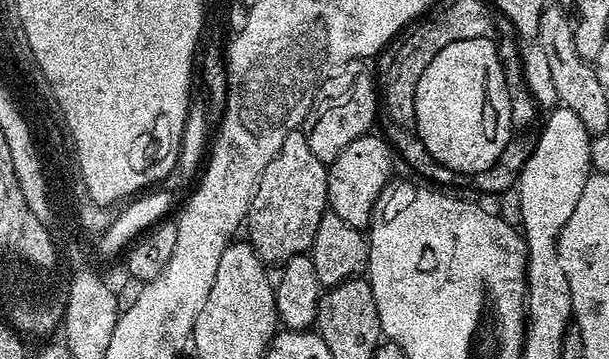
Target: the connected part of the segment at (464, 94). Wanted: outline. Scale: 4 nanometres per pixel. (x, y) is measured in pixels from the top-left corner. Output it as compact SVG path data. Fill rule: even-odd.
M478 36L477 38L469 38L468 40L458 40L449 46L440 48L438 54L433 58L433 62L429 62L425 66L425 74L421 74L420 82L417 83L417 98L415 99L415 121L417 122L417 130L421 142L425 146L425 150L429 150L429 154L441 166L447 168L448 173L455 174L460 172L463 176L474 178L479 172L489 170L497 158L501 157L501 152L506 144L510 142L513 135L513 125L511 122L511 107L509 106L509 98L511 95L507 93L507 83L505 82L505 74L503 67L499 61L499 50L494 39Z

